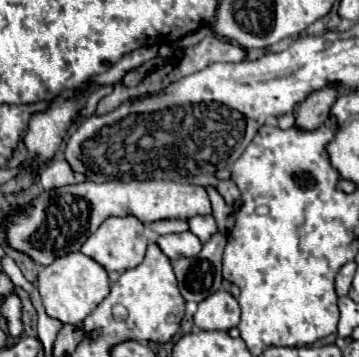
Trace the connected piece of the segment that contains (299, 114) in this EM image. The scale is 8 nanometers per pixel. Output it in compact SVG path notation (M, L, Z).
M325 87L325 91L315 91L309 95L309 99L305 99L305 103L301 103L301 107L295 111L295 127L303 131L315 131L325 125L337 95L339 91L333 87Z

